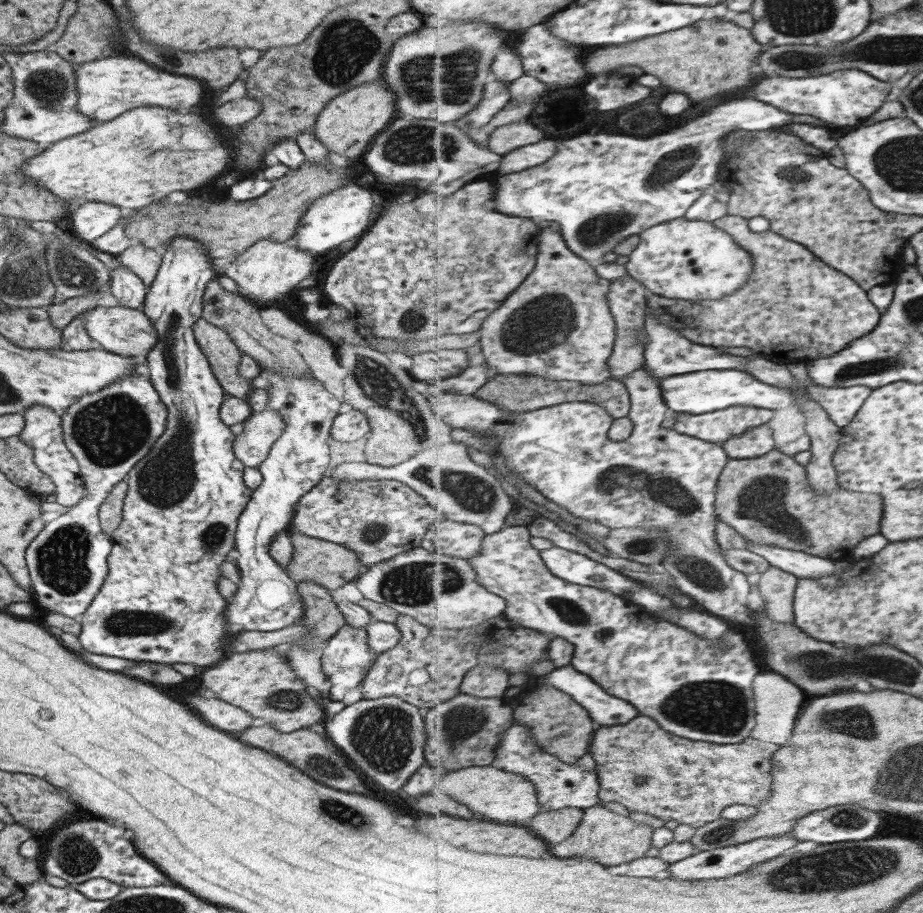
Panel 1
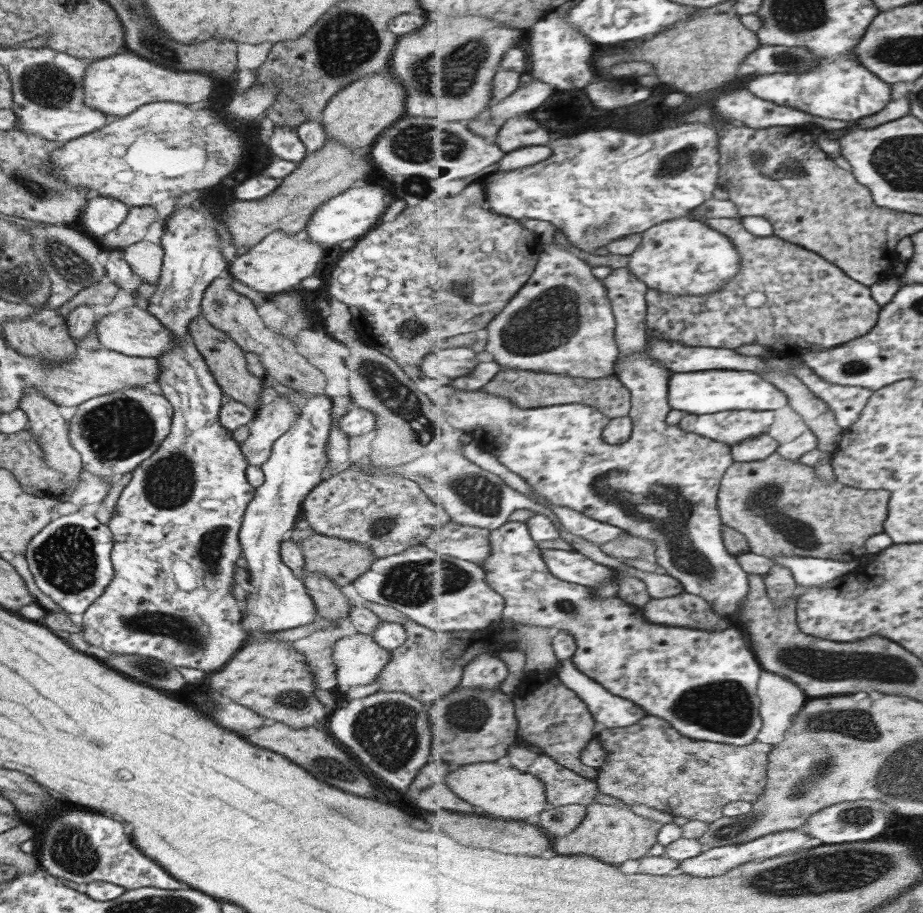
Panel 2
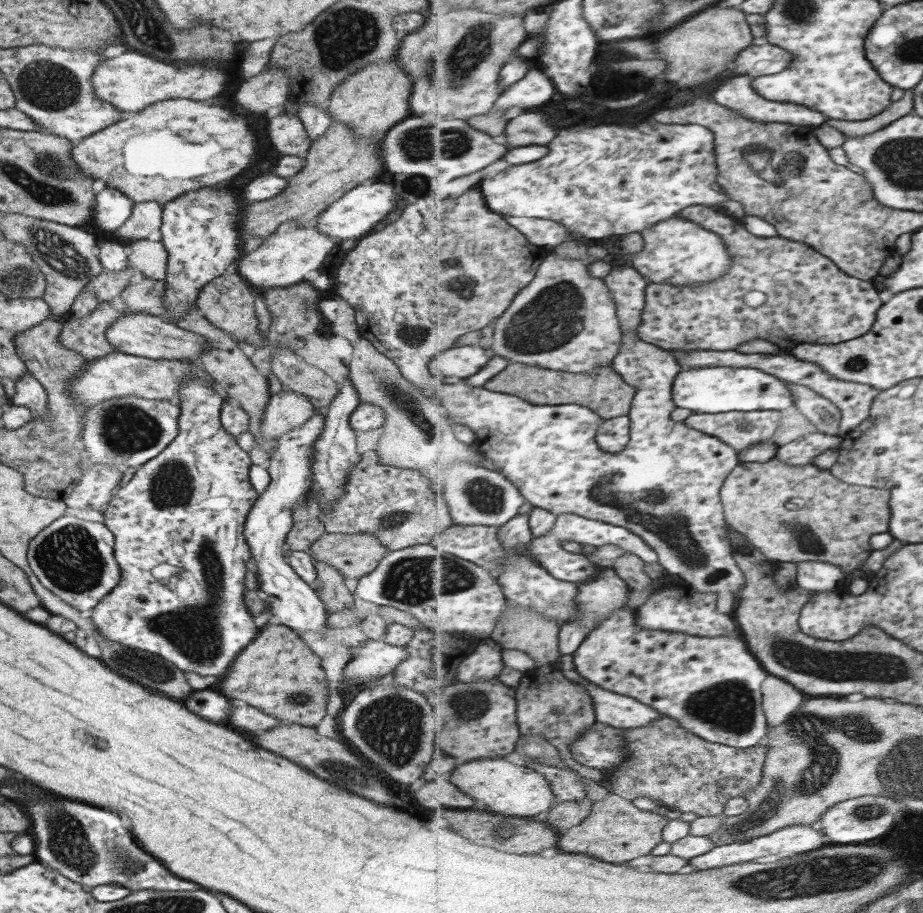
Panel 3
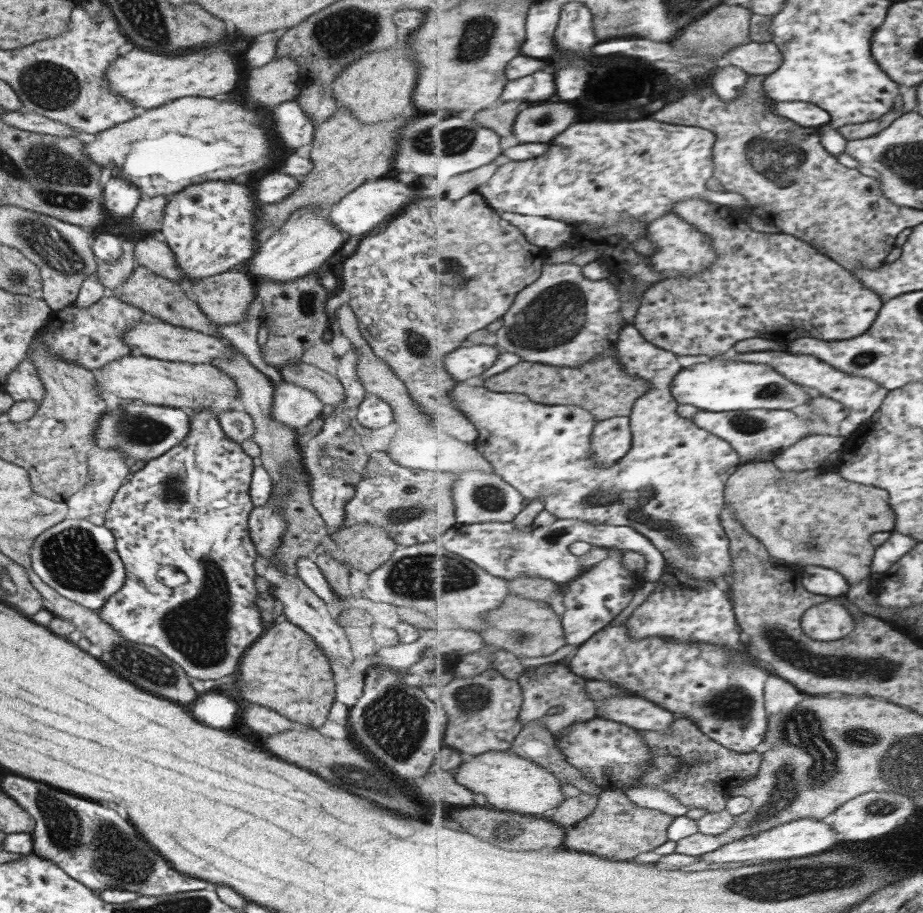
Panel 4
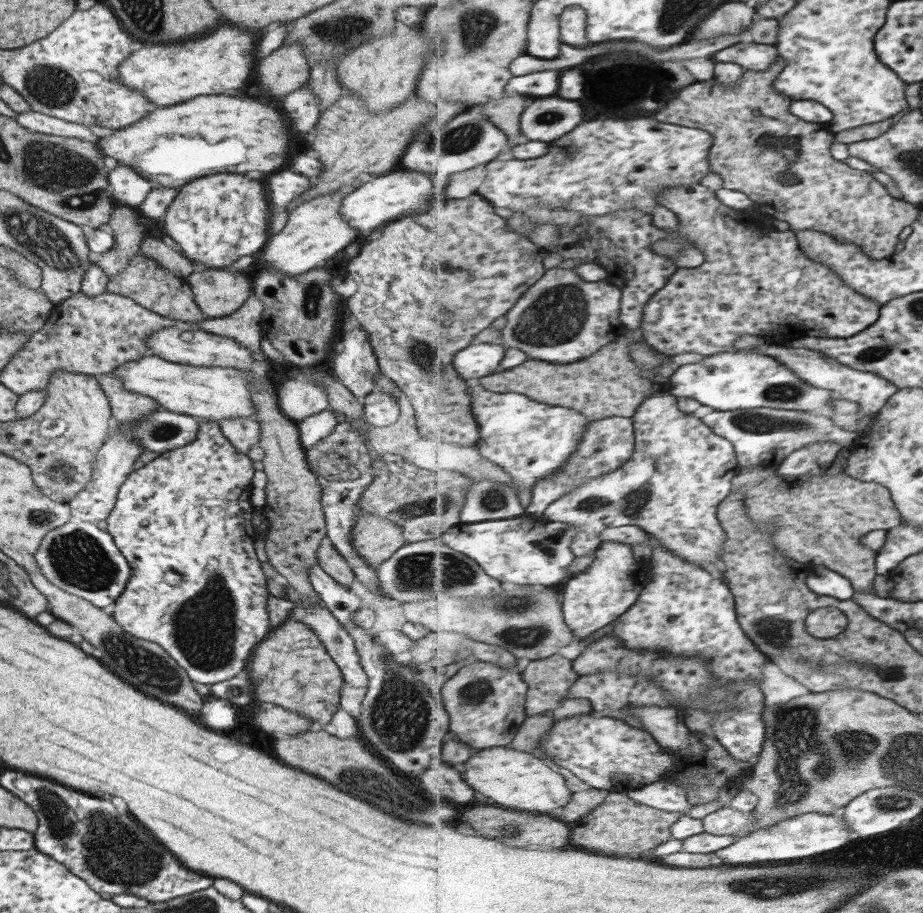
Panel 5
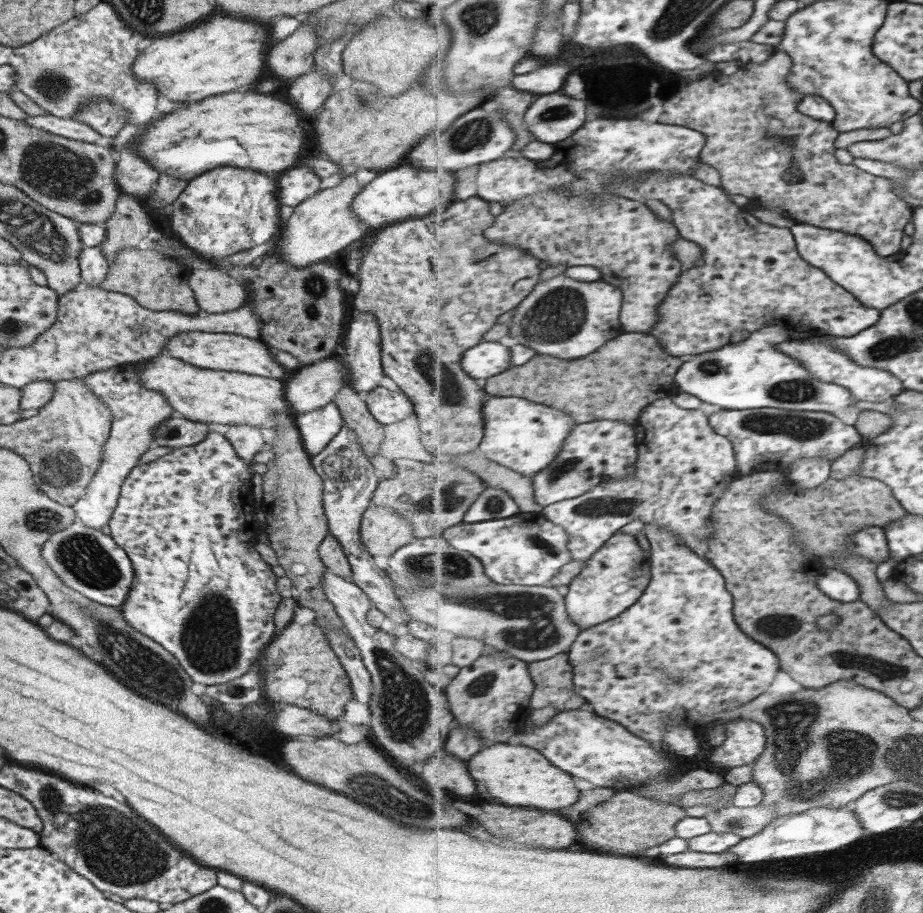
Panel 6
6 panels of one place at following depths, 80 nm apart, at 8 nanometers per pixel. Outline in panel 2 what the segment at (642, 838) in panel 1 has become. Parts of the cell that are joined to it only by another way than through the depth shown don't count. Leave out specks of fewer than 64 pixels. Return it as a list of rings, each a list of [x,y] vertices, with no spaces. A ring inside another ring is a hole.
[[[623,802],[615,806],[595,803],[588,806],[587,816],[575,830],[554,840],[553,850],[559,855],[589,855],[607,864],[620,865],[627,860],[647,857],[649,850],[658,843],[663,825],[662,822],[633,812],[632,807]]]

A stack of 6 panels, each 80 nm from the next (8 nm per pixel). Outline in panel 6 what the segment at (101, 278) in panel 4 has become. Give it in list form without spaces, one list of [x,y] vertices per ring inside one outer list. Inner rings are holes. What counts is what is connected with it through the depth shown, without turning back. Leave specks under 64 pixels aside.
[[[120,194],[111,217],[102,225],[106,233],[100,249],[105,261],[109,264],[123,248],[137,249],[138,243],[153,225],[151,219],[151,214],[141,208],[139,199]]]

